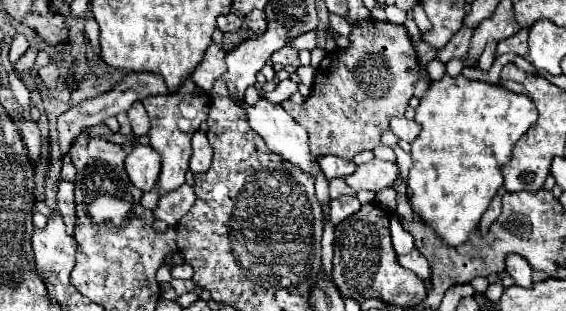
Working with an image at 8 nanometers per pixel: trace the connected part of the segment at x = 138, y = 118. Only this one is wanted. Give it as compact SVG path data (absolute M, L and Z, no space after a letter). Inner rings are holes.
M134 102L132 108L128 110L128 118L130 118L130 124L132 124L132 132L136 136L144 136L148 134L150 130L150 120L148 120L148 114L142 106L142 102Z

